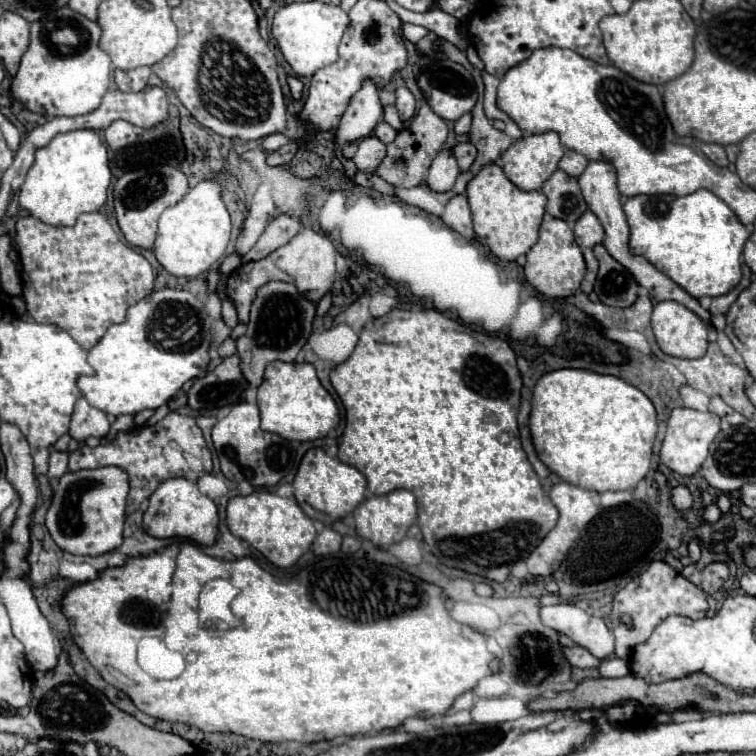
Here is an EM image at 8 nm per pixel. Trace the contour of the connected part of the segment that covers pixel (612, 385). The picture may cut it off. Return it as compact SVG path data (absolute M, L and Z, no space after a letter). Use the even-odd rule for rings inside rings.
M557 369L537 381L531 407L529 429L535 451L563 481L603 493L633 489L647 475L657 413L637 387L589 369Z

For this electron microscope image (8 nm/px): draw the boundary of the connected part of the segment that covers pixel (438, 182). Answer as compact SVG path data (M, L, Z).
M449 149L441 151L431 167L429 167L429 175L427 175L427 187L431 191L437 191L437 193L445 193L445 191L451 191L455 179L459 175L459 167L455 163L455 157L451 155Z

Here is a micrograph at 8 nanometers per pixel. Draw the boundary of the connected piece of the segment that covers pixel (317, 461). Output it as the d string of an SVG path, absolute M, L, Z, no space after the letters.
M313 447L303 455L299 463L297 475L293 479L293 489L295 489L295 499L299 507L303 507L305 515L329 523L349 515L365 499L367 479L353 465L341 463L339 459L329 457L323 449Z

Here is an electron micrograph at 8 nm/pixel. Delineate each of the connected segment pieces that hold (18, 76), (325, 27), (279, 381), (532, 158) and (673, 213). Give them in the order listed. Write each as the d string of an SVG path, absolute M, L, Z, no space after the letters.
M69 7L55 11L55 29L71 27L79 35L79 43L73 45L71 51L65 51L69 47L59 47L59 45L55 45L55 51L51 51L49 45L41 39L41 23L39 21L31 23L31 45L27 53L21 57L21 65L13 75L9 87L11 97L21 101L27 111L51 117L57 115L77 117L91 113L101 105L101 99L109 89L111 81L111 59L97 45L99 25L89 20L91 19L71 11Z
M293 1L275 13L271 33L291 69L299 77L311 77L317 69L335 63L337 47L347 29L347 13L341 7L323 1Z
M275 361L265 369L265 379L259 385L257 405L261 409L263 431L283 435L283 439L315 441L325 437L339 425L339 409L327 389L319 383L313 365Z
M555 131L539 133L539 135L527 135L517 139L503 155L503 171L509 177L511 183L515 183L523 191L535 191L541 189L541 185L551 177L551 173L557 169L559 159L563 157L565 147L559 143L559 135Z
M697 189L695 193L689 193L685 197L637 195L625 201L623 211L631 227L631 241L629 241L631 253L643 255L645 259L649 259L659 271L667 273L677 285L681 285L693 297L699 299L703 295L709 295L709 297L725 295L741 281L741 251L745 241L749 239L749 231L735 217L735 213L711 191Z

